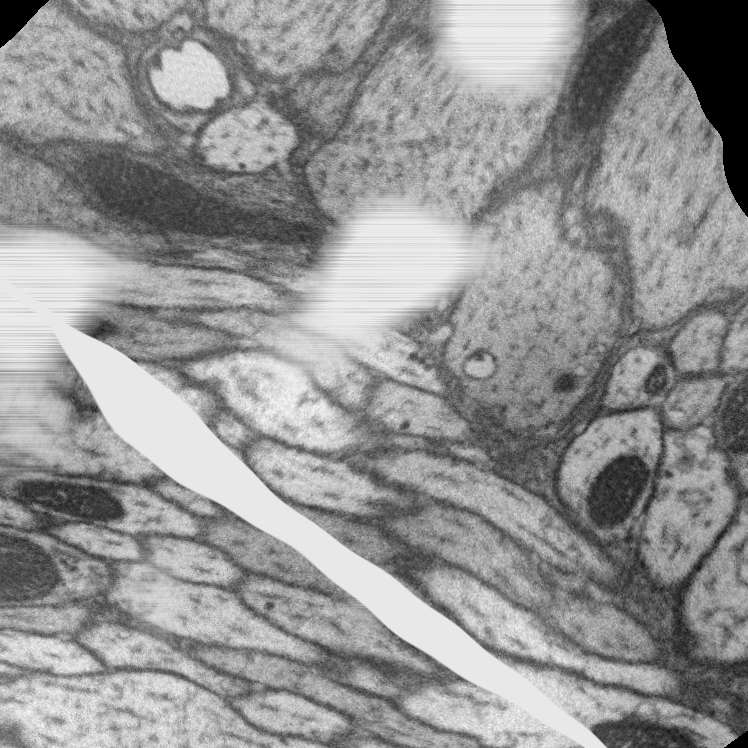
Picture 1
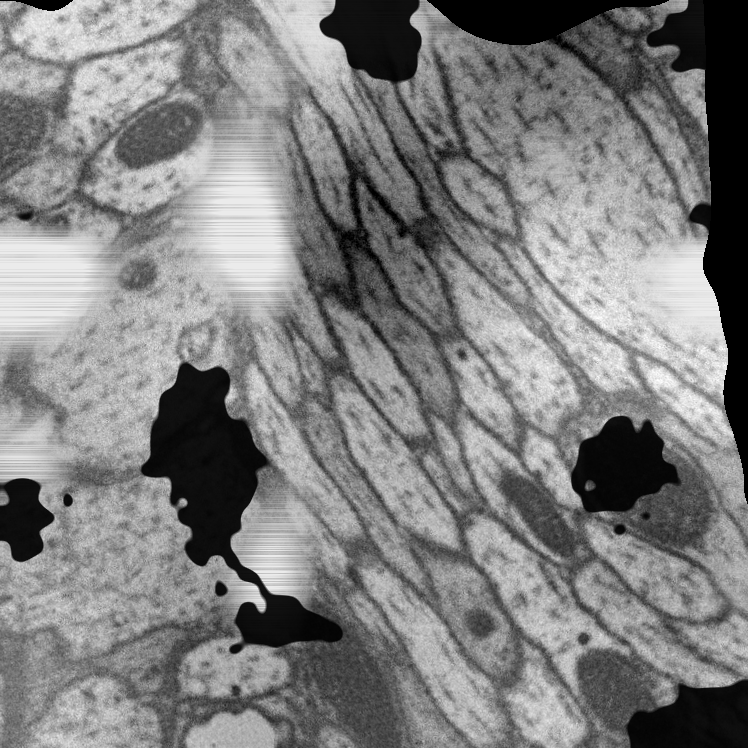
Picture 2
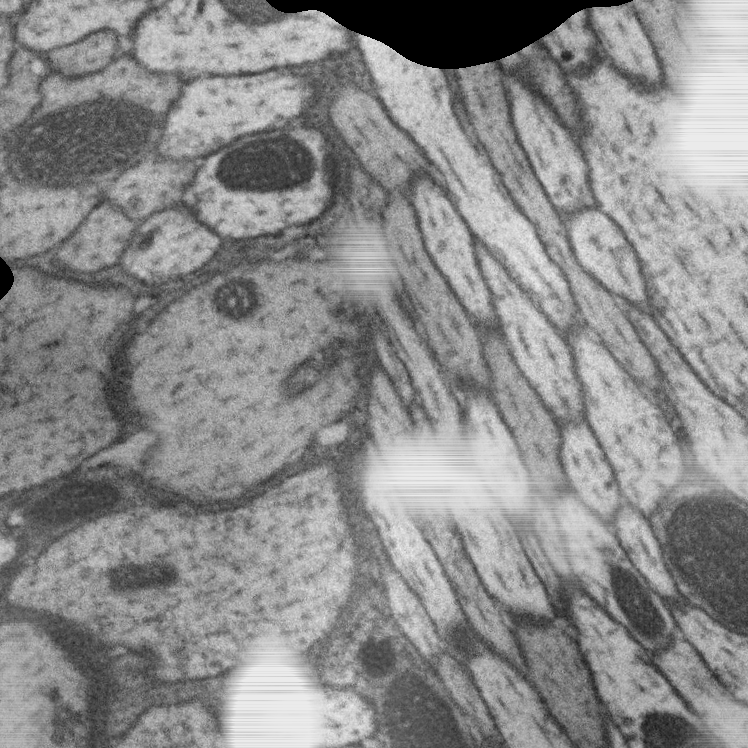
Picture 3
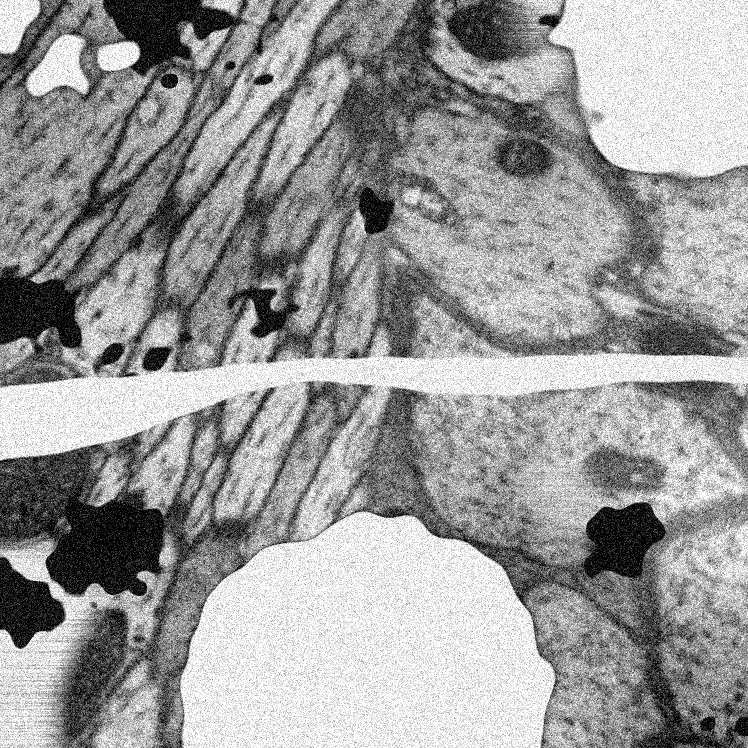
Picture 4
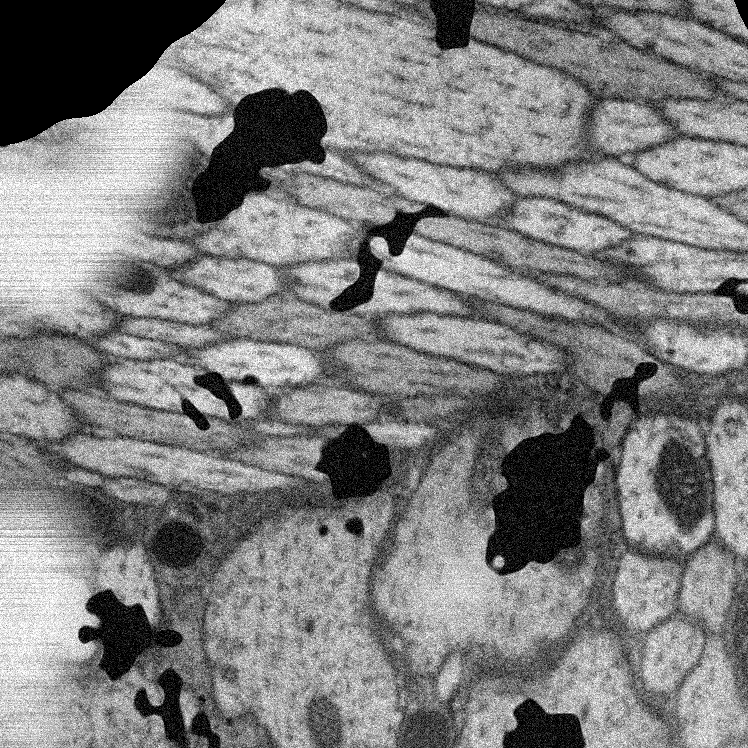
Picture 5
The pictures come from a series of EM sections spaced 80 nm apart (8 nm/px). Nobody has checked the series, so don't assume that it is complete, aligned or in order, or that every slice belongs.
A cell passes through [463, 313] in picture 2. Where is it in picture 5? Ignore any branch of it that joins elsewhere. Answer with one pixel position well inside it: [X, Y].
[255, 228]

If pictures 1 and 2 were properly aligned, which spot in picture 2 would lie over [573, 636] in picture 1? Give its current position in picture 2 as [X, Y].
[266, 60]

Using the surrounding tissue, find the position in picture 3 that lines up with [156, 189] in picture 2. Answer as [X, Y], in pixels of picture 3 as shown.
[255, 220]

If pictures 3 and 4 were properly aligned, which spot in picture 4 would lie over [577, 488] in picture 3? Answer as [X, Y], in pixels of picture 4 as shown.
[179, 348]

